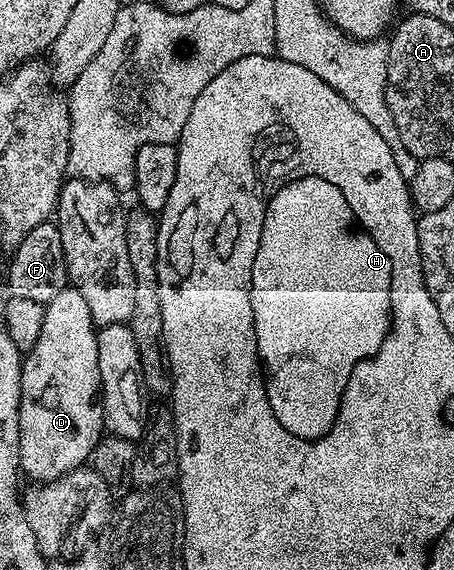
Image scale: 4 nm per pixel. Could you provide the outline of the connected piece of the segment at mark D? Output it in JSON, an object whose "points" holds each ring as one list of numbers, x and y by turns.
{"points":[[67,285,63,291,56,293,50,303,45,304,44,326,40,329,40,337,36,345,28,352,25,352,22,360,22,392,20,393,20,409,18,410,18,424,20,433,18,434,18,465,23,476,26,475,35,484,41,485,51,483,60,477,67,475,69,471,83,466,93,456,94,447,99,439,104,435,104,424,102,421,102,405,100,402,100,369,98,368,98,333,92,313,88,313,88,301,80,297,80,293,72,285]]}

